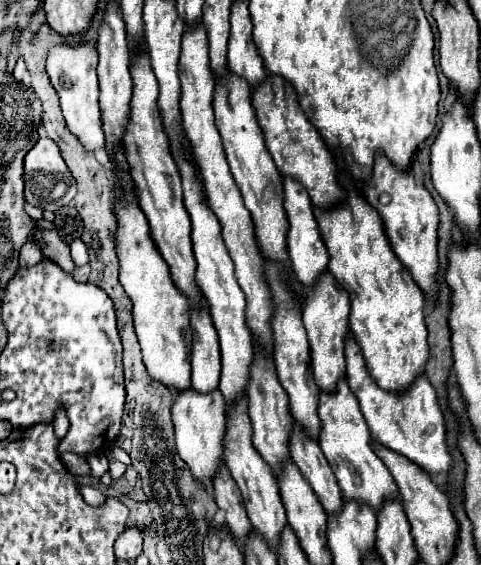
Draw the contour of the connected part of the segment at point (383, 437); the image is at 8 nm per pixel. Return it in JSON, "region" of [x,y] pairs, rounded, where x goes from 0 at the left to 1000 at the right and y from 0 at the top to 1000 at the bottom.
{"region":[[[732,591],[728,602],[719,602],[719,644],[723,644],[723,680],[740,697],[740,704],[748,708],[753,733],[761,736],[773,775],[786,786],[811,793],[815,800],[844,807],[852,818],[869,821],[894,842],[931,839],[940,828],[940,807],[927,786],[927,740],[915,722],[911,697],[902,683],[886,673],[886,665],[873,665],[861,676],[861,683],[844,694],[844,701],[794,690],[769,669],[753,623],[736,605]]]}

